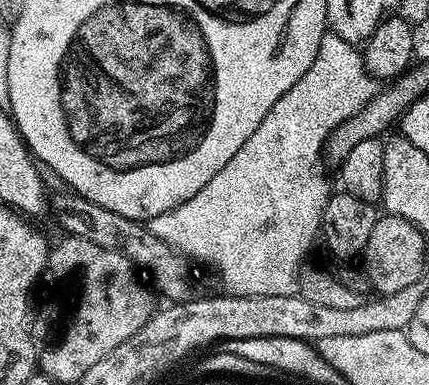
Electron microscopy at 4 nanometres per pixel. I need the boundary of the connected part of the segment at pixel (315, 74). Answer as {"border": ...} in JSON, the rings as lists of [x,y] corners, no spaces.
{"border":[[[326,31],[323,39],[319,39],[315,63],[311,63],[303,79],[267,111],[267,119],[255,127],[255,135],[251,135],[251,139],[247,139],[243,147],[235,151],[234,157],[197,194],[191,195],[191,199],[150,219],[147,222],[149,230],[194,262],[210,265],[221,276],[226,294],[235,297],[294,295],[297,264],[304,259],[313,240],[318,240],[323,211],[331,196],[329,177],[321,170],[325,144],[329,142],[329,136],[378,91],[379,82],[367,71],[362,50],[347,39],[339,39],[339,35]]]}

